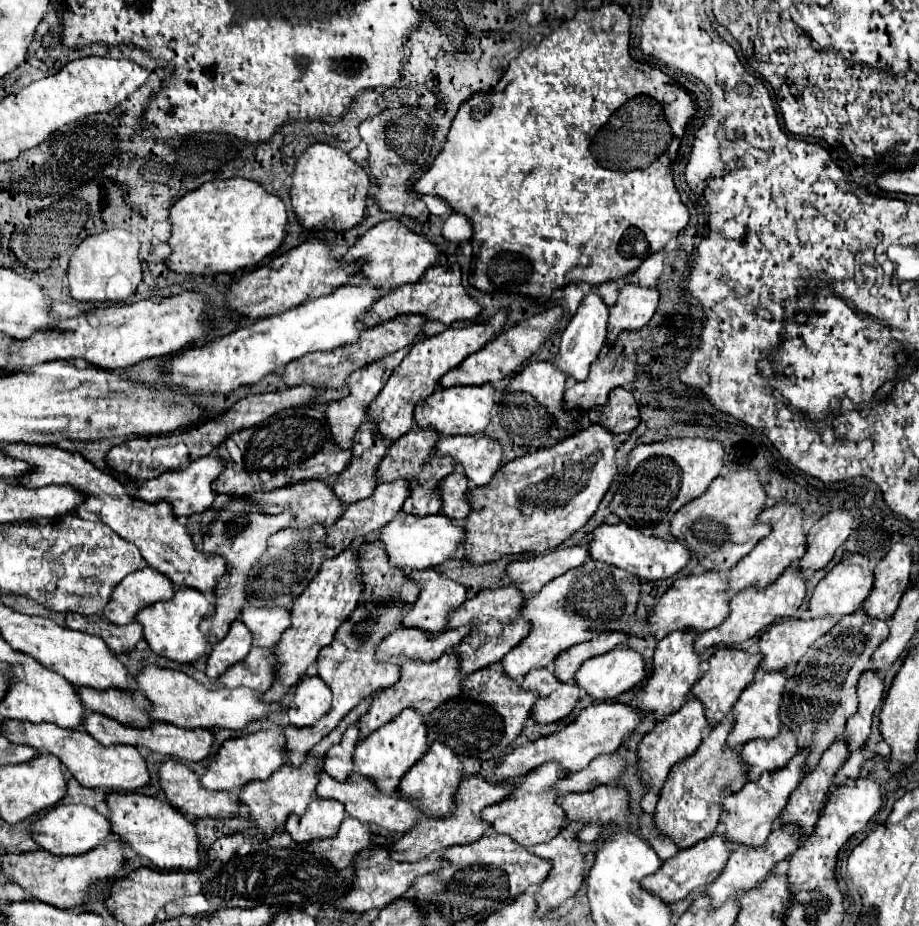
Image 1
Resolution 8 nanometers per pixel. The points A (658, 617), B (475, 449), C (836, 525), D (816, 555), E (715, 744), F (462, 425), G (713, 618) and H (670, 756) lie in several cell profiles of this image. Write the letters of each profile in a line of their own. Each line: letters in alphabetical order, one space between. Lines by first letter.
A G
B
C D
E
F
H

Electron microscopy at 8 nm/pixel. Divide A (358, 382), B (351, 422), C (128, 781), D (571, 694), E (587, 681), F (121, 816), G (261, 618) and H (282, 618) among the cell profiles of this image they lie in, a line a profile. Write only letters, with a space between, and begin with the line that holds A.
A B
C
D
E
F
G H

